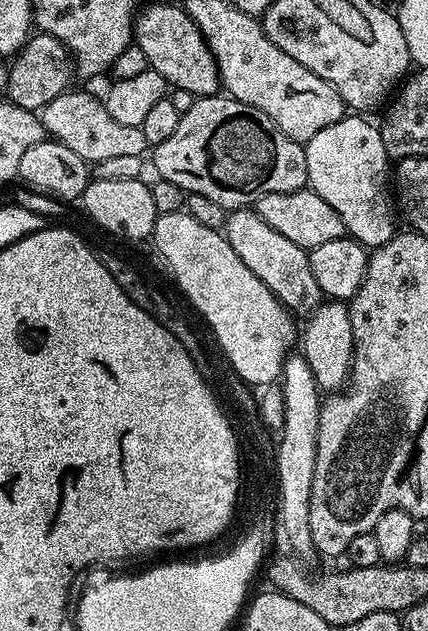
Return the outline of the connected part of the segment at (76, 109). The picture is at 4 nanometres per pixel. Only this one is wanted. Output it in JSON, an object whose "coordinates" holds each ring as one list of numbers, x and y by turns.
{"coordinates":[[68,90,57,94,57,98,39,109,37,115,43,123,44,133,50,139,69,146,73,154,77,154,91,166,105,162,105,158,143,156,149,148,142,128,124,126,117,122,113,119,113,114,109,114,106,103,100,97,98,100,91,92]]}

